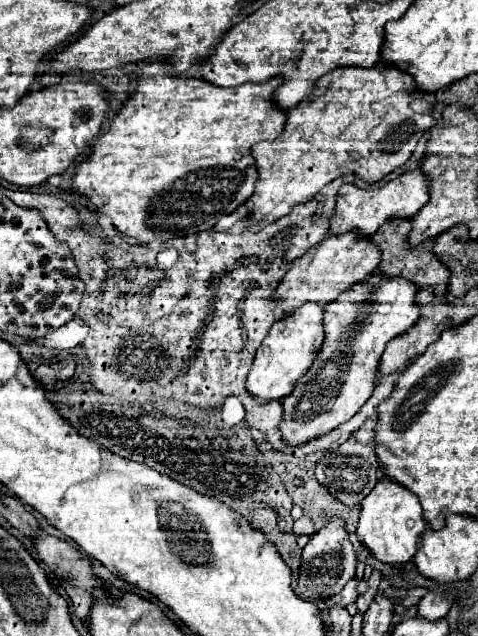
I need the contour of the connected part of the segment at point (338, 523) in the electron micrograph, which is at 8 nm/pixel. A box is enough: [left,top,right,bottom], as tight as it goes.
[299,519,355,599]

